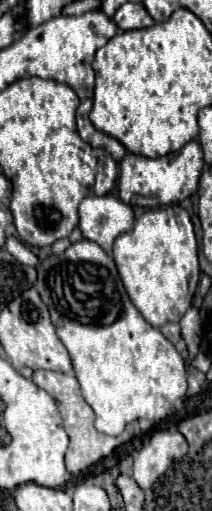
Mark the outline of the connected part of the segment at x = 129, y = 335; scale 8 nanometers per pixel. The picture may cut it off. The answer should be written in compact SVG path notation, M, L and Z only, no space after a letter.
M80 240L70 244L62 254L50 254L44 258L36 270L38 280L34 282L34 288L38 290L42 302L48 306L56 334L70 354L82 396L96 412L96 430L108 436L118 436L132 420L162 420L172 404L182 398L188 388L186 366L174 344L168 342L160 330L150 326L130 302L112 256L108 256L98 244Z

